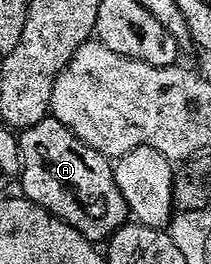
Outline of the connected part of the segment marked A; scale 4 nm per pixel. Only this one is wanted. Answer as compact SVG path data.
M47 115L36 126L28 126L17 133L18 149L22 159L20 173L21 195L36 206L48 210L56 218L60 218L68 226L72 226L84 238L92 242L109 241L110 236L121 224L127 223L128 213L124 196L120 194L120 186L116 186L114 165L111 157L100 154L92 146L88 146L80 138L72 134L52 115Z

